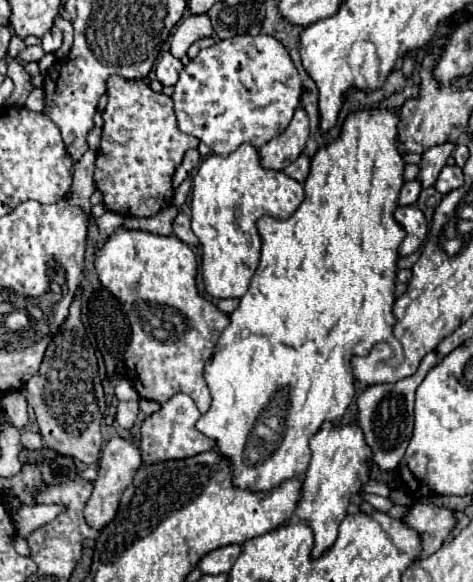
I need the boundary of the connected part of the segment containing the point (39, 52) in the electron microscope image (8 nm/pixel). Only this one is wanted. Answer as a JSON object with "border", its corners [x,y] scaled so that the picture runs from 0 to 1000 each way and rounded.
{"border":[[[57,79],[53,86],[44,86],[40,89],[40,103],[49,103],[49,107],[78,107],[78,103],[87,103],[91,100],[91,82],[87,79]]]}

